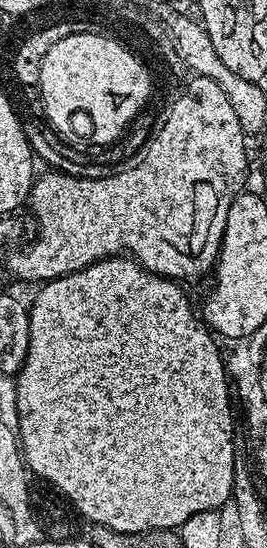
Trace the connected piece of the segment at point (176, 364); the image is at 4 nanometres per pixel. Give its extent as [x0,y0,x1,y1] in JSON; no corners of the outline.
[16,257,233,531]

